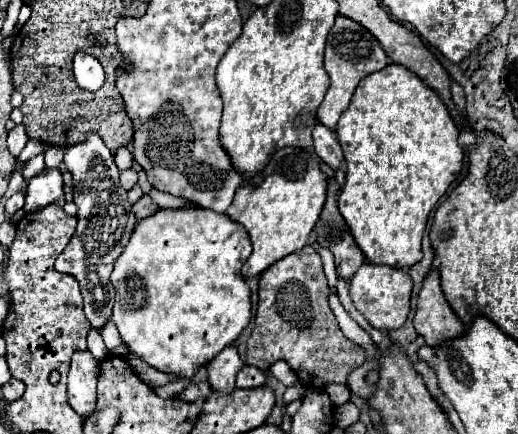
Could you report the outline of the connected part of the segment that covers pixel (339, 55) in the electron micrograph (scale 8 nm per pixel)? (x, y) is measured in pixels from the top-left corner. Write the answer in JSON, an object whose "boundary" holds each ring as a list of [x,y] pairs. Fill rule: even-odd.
{"boundary":[[[337,16],[333,28],[329,30],[329,36],[327,36],[327,44],[325,44],[325,72],[329,74],[329,90],[327,90],[327,96],[323,100],[323,104],[319,106],[319,122],[329,126],[331,130],[337,128],[337,120],[339,116],[349,108],[349,102],[351,102],[351,96],[357,88],[357,84],[381,70],[387,66],[387,54],[383,52],[381,44],[373,38],[373,34],[369,30],[365,30],[361,24],[357,24],[355,20],[351,18],[345,18],[345,16]]]}

